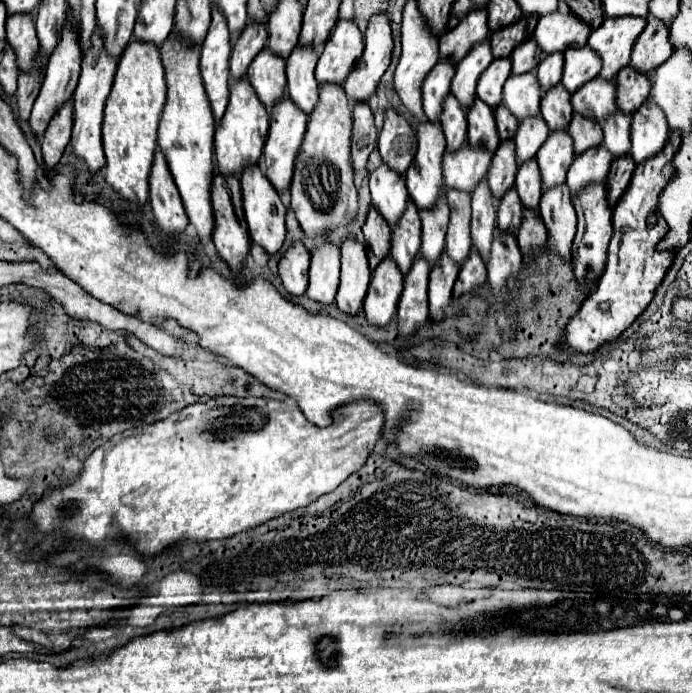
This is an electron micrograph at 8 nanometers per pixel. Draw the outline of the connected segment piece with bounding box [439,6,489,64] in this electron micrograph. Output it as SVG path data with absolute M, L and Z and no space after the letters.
M475 8L467 12L467 16L449 30L447 36L439 38L439 54L441 58L451 58L457 64L473 48L473 44L485 40L487 36L487 8Z

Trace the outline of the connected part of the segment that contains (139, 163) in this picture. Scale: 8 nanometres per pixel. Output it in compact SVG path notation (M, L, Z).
M131 38L119 58L115 82L105 104L103 148L107 158L107 182L123 198L145 204L149 198L149 170L157 148L157 124L165 106L165 70L155 44Z

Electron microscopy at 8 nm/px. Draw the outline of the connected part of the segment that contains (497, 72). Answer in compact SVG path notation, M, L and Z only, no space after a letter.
M511 58L493 60L491 66L479 76L477 82L477 96L483 98L491 108L501 104L501 92L507 76L511 74Z

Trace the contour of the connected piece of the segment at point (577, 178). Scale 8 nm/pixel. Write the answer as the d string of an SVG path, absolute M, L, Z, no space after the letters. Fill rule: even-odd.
M603 144L577 154L567 170L567 186L571 188L571 194L579 192L585 184L603 182L609 172L611 160L613 156Z

